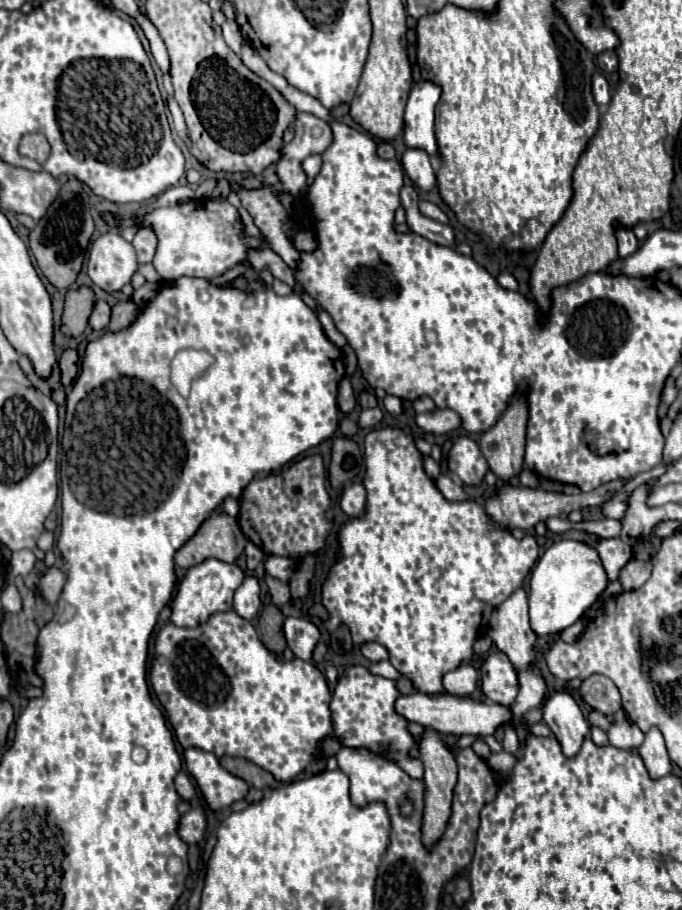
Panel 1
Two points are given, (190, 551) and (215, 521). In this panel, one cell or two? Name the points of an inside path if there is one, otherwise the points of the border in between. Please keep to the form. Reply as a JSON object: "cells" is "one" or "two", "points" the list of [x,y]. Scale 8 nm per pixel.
{"cells":"one","points":[[209,541]]}

